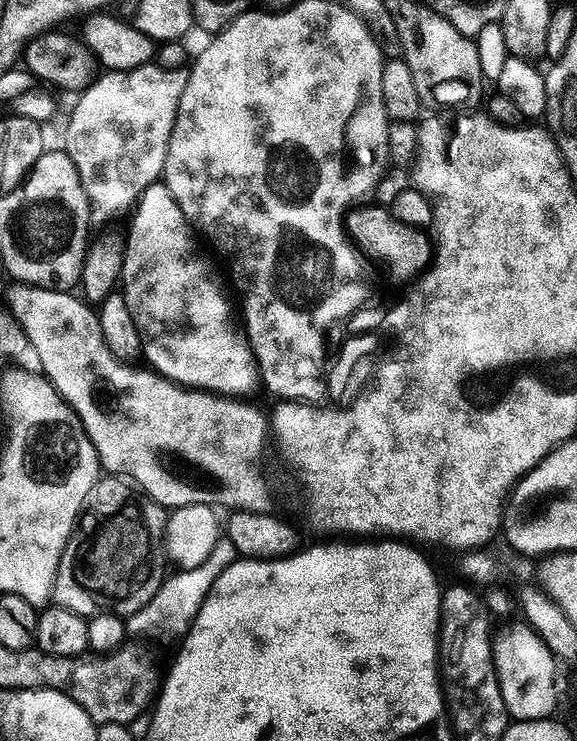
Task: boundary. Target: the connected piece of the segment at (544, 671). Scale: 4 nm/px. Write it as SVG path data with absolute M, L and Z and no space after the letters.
M519 622L514 628L508 628L497 635L492 648L494 666L498 674L498 686L502 690L502 702L506 702L506 710L512 720L547 720L556 708L556 667L558 661L552 651L542 642L542 638L529 628L527 623Z

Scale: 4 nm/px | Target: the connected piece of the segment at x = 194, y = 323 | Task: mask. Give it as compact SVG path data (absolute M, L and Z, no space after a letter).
M163 182L150 185L142 193L130 219L132 225L128 228L128 241L122 244L124 268L120 278L126 306L130 306L134 326L138 326L141 349L146 356L148 352L147 363L160 375L185 388L199 388L233 398L248 394L244 392L258 384L258 369L245 329L238 323L237 313L236 316L232 313L232 304L220 289L224 280L215 262L200 249L197 233Z

